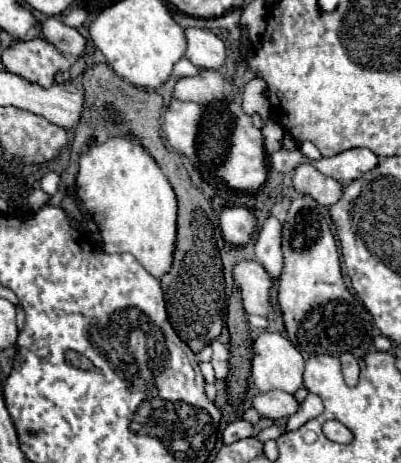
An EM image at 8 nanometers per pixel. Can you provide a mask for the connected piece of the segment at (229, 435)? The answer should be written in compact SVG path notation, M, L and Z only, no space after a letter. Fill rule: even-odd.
M237 420L233 424L229 424L223 432L223 442L225 444L233 444L237 440L243 440L243 438L251 438L255 436L255 426L247 420Z

